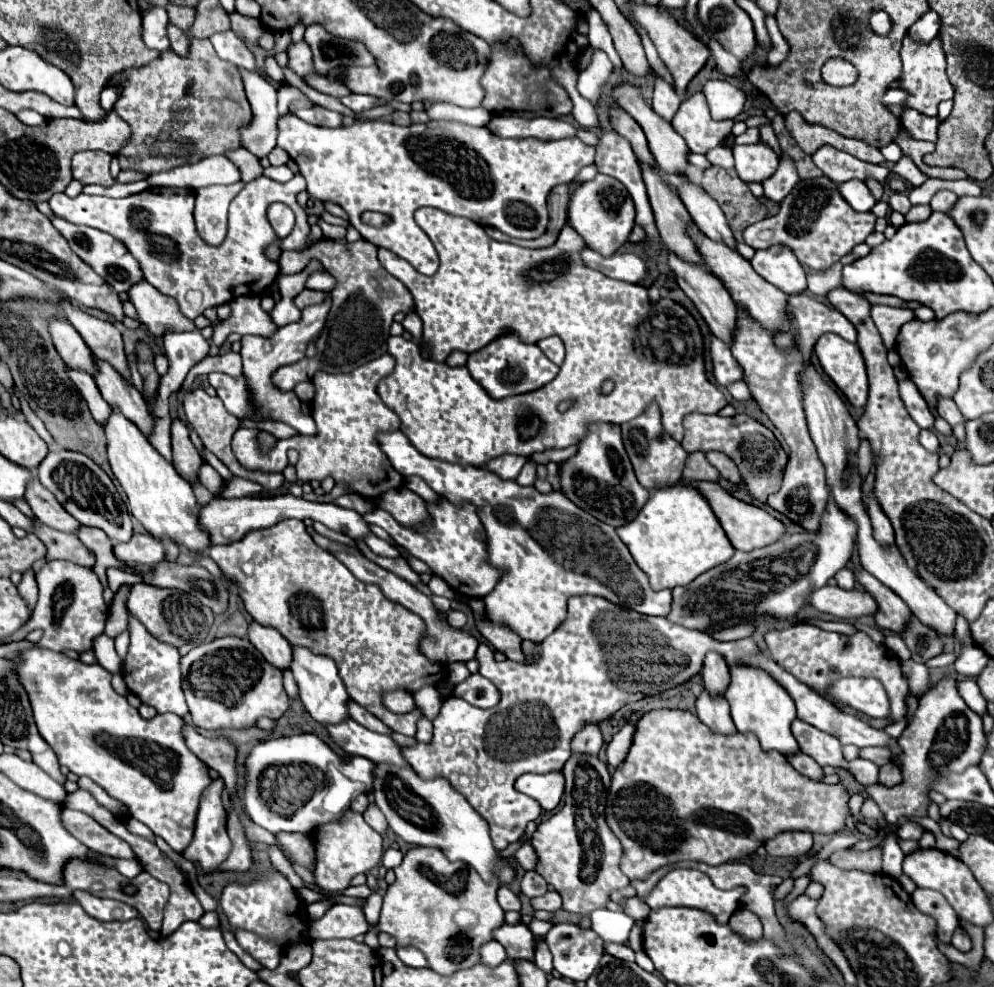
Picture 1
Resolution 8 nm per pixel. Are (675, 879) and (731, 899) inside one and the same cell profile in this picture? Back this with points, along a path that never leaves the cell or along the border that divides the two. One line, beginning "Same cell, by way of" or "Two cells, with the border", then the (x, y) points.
Same cell, by way of (696, 898)

